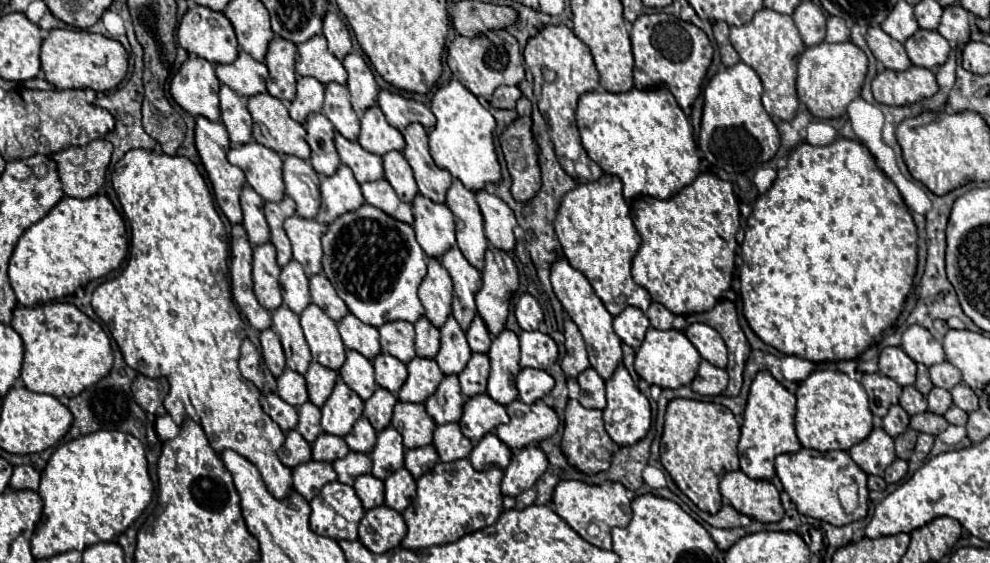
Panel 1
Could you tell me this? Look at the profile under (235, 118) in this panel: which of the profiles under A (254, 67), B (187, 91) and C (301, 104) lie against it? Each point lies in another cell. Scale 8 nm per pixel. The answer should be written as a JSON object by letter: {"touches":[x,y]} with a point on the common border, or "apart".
{"A":{"touches":[234,91]},"B":{"touches":[219,103]},"C":"apart"}

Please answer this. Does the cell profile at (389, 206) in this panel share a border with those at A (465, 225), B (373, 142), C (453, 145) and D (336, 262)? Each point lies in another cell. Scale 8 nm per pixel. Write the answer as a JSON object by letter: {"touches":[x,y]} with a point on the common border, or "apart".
{"A":"apart","B":"apart","C":"apart","D":{"touches":[388,214]}}

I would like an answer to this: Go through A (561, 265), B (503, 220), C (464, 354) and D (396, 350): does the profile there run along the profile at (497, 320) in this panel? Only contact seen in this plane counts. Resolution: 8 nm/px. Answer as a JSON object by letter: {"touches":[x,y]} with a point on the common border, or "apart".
{"A":"apart","B":{"touches":[501,249]},"C":"apart","D":"apart"}

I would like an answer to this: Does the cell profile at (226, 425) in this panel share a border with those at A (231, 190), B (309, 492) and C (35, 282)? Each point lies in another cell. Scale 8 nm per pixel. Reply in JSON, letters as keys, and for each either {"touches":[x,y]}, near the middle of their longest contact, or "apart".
{"A":{"touches":[213,195]},"B":{"touches":[291,478]},"C":{"touches":[129,245]}}

